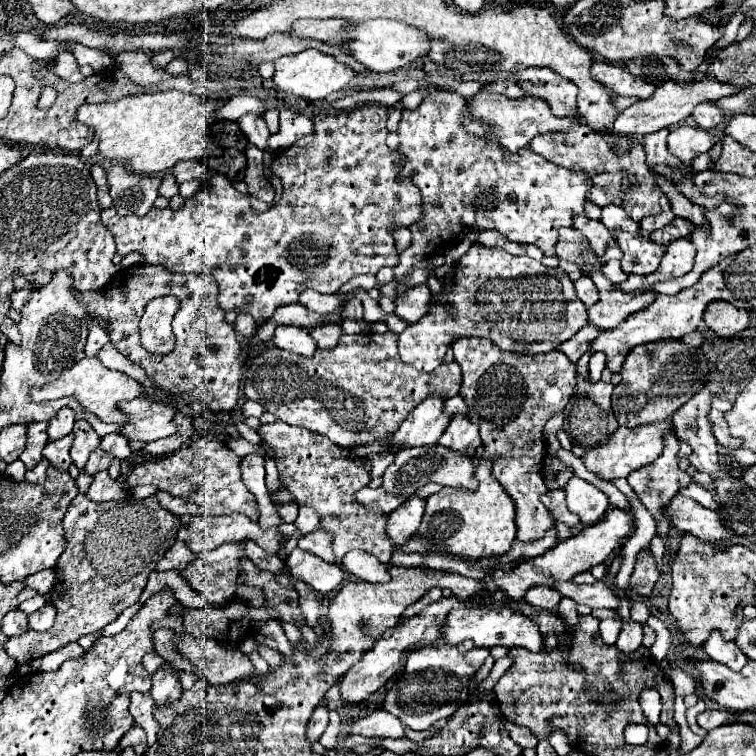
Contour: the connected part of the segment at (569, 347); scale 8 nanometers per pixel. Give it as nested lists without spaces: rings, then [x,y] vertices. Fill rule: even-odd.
[[[584,326],[574,338],[562,342],[562,346],[558,346],[558,352],[566,354],[570,358],[570,362],[578,362],[582,354],[586,354],[590,350],[590,342],[600,334],[602,330],[596,330],[594,326]]]

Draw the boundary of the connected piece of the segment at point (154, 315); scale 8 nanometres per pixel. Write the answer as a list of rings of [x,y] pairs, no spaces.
[[[174,296],[154,298],[146,304],[144,316],[140,320],[142,346],[152,354],[168,354],[174,350],[172,318],[178,312],[180,302]]]

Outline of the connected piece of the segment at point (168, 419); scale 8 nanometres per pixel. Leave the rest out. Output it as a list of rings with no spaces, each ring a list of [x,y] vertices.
[[[138,396],[130,402],[122,402],[120,410],[130,418],[120,430],[120,434],[124,434],[128,440],[152,442],[172,436],[178,430],[174,422],[178,408],[174,402],[160,402],[150,400],[148,396]]]

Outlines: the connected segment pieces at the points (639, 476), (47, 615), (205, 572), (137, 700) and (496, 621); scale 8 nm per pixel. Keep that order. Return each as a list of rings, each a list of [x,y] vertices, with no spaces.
[[[666,434],[666,440],[664,440],[664,452],[658,460],[654,460],[652,464],[644,466],[642,470],[636,470],[634,474],[630,474],[626,480],[628,484],[632,486],[632,490],[638,494],[638,498],[642,500],[642,504],[650,510],[650,514],[654,516],[654,520],[658,522],[658,532],[662,536],[668,534],[668,520],[662,516],[662,508],[670,502],[670,498],[674,498],[680,488],[688,486],[692,482],[692,474],[686,472],[686,470],[680,470],[678,466],[678,460],[676,460],[676,454],[678,454],[678,438],[674,434]]]
[[[46,604],[44,608],[32,612],[30,616],[30,630],[36,630],[36,632],[44,632],[48,628],[54,626],[54,618],[56,618],[56,610],[52,604]]]
[[[230,542],[226,546],[218,546],[210,554],[198,556],[180,574],[208,602],[226,604],[236,598],[236,584],[242,558],[246,558],[246,554],[242,554],[240,544]]]
[[[134,694],[132,704],[130,704],[130,714],[134,716],[136,724],[146,730],[148,736],[148,746],[156,742],[156,734],[160,730],[154,714],[152,714],[152,698],[150,694]]]
[[[460,606],[448,614],[448,624],[442,630],[442,636],[444,636],[444,642],[448,644],[460,644],[464,640],[474,640],[476,646],[488,646],[488,648],[520,646],[530,652],[540,652],[546,644],[544,634],[540,632],[538,624],[532,618],[528,618],[522,610],[516,610],[510,606],[500,606],[496,610],[480,608],[480,606]]]

